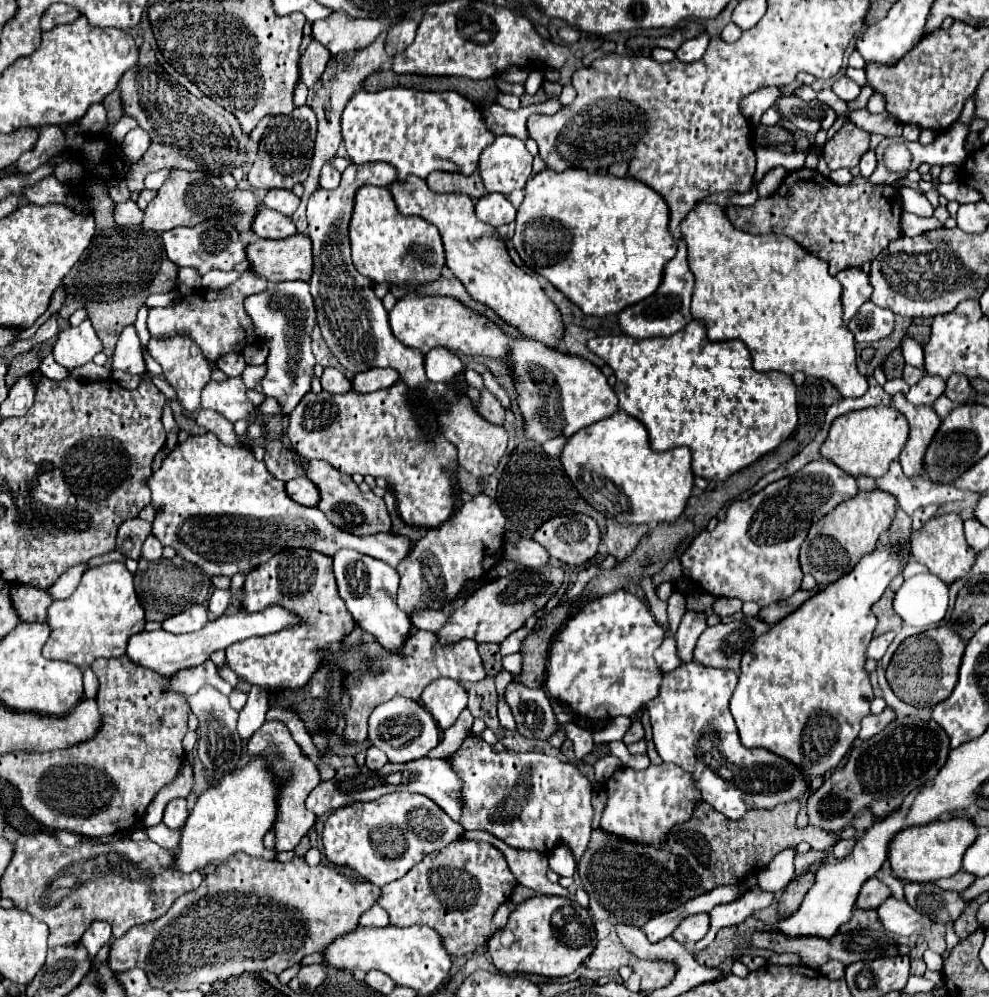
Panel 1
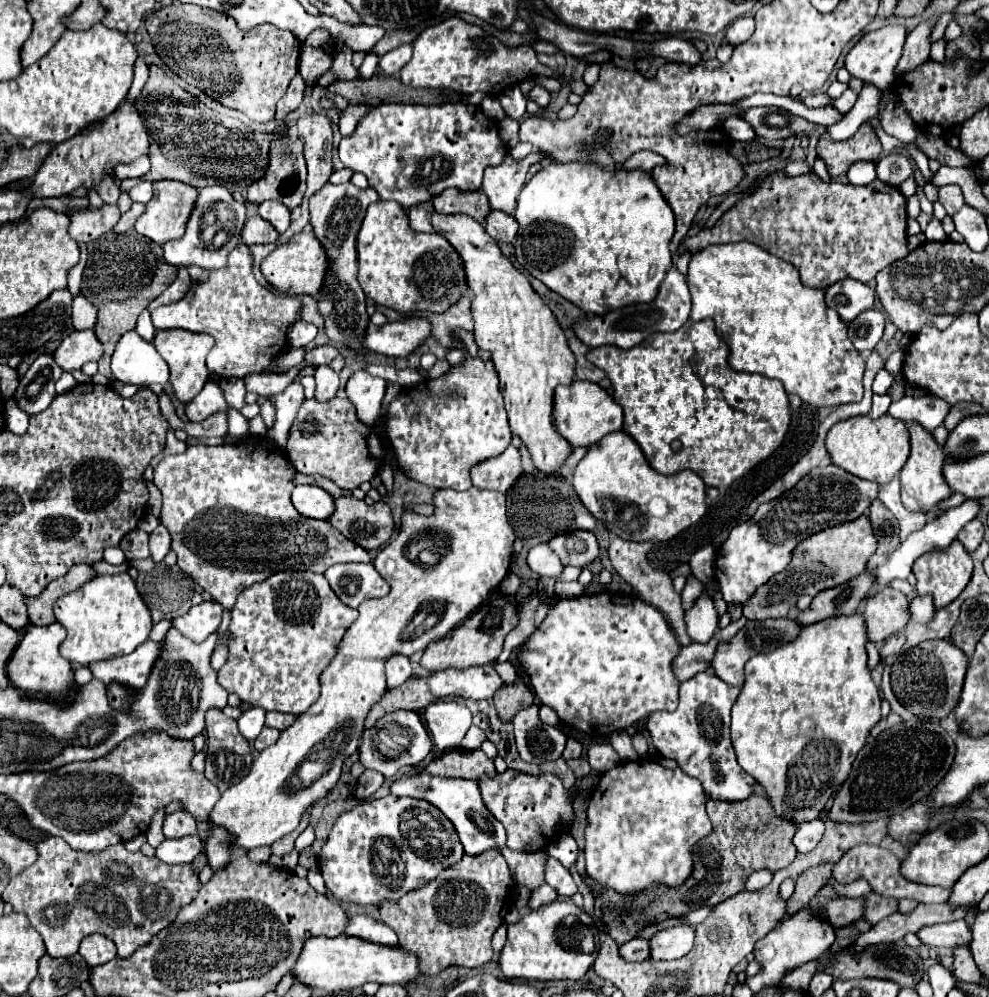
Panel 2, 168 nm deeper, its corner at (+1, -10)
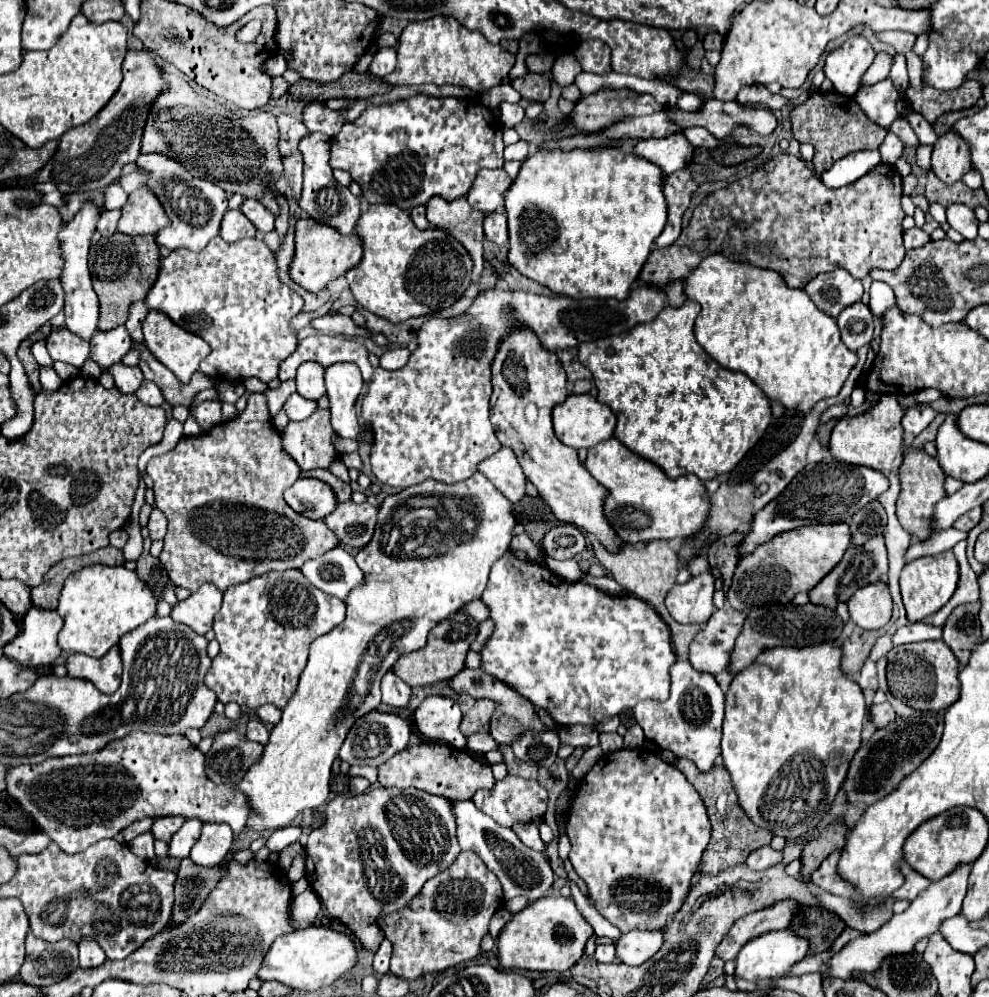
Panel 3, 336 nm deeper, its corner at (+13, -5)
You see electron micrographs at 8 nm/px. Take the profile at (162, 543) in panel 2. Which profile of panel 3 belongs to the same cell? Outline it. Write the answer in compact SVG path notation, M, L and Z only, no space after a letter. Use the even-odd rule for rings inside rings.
M153 509L147 527L151 531L151 539L163 539L167 531L167 517L159 509Z

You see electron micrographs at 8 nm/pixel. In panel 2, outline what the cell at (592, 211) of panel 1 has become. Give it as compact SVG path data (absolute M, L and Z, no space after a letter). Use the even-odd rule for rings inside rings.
M557 162L541 168L521 190L515 220L519 224L515 256L517 262L547 288L575 304L587 314L607 314L611 310L651 302L657 288L673 264L669 242L675 232L671 206L657 190L651 174L607 172L599 166L561 166ZM651 268L655 274L651 276Z

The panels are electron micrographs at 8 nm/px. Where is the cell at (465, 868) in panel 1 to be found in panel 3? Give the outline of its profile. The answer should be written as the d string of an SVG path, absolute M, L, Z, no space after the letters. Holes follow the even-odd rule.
M461 851L459 859L445 873L425 883L407 909L383 919L385 935L393 943L391 973L411 981L475 959L481 953L481 939L489 933L489 921L501 907L503 889L497 877L485 869L481 857Z

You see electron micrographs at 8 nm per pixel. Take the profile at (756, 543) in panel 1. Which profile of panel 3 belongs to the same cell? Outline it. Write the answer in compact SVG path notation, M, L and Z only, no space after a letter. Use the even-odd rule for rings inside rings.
M837 459L809 465L793 479L789 489L785 489L781 497L773 499L773 503L765 505L765 509L761 509L755 515L749 535L743 539L741 555L751 553L759 543L765 543L777 533L789 529L815 525L815 523L847 523L857 509L865 507L869 501L875 501L887 489L889 489L889 479L883 473L863 465L841 463Z

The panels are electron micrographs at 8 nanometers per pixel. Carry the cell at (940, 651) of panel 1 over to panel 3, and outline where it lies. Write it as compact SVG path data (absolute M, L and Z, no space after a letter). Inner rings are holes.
M925 641L893 647L887 655L887 681L891 693L905 705L921 711L943 711L951 707L959 697L957 659L943 641Z

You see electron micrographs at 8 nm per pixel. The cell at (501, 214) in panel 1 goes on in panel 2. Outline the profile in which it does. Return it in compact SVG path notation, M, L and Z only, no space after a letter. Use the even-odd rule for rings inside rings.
M491 210L489 216L485 218L483 226L495 242L505 242L505 244L513 242L515 232L517 232L515 218L509 216L507 212L501 212L501 210Z

